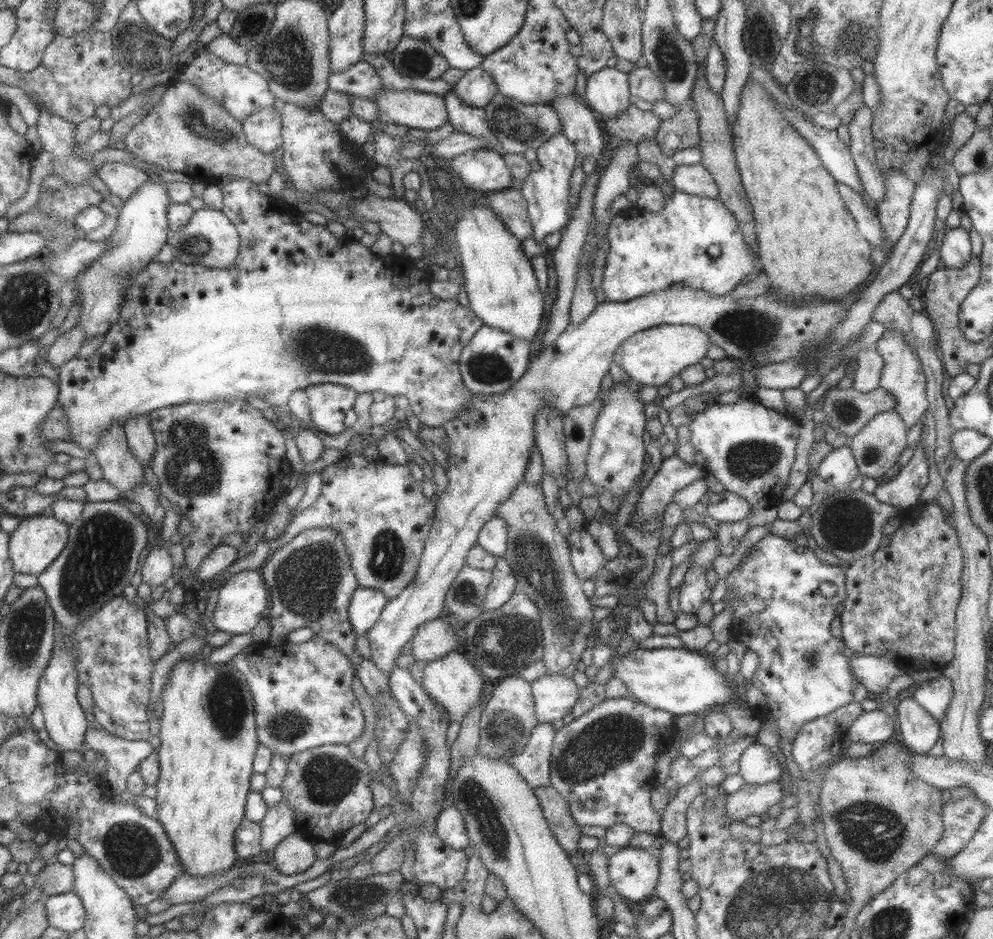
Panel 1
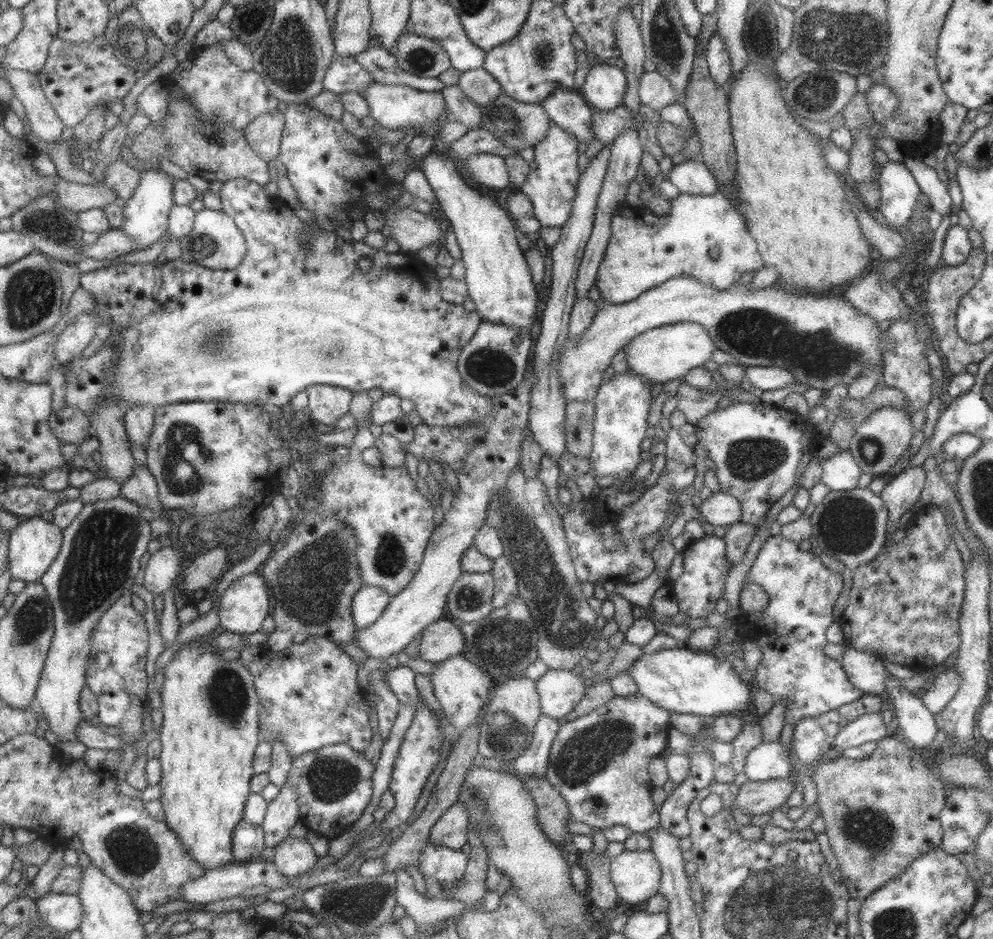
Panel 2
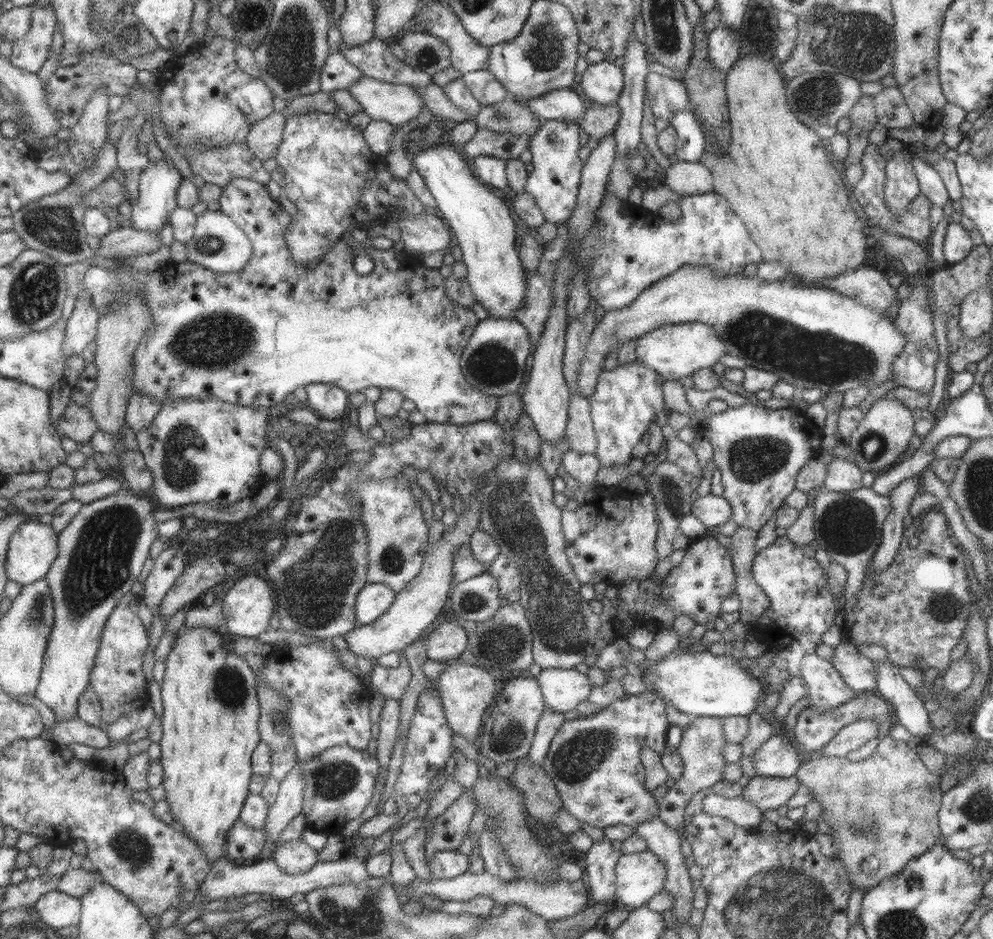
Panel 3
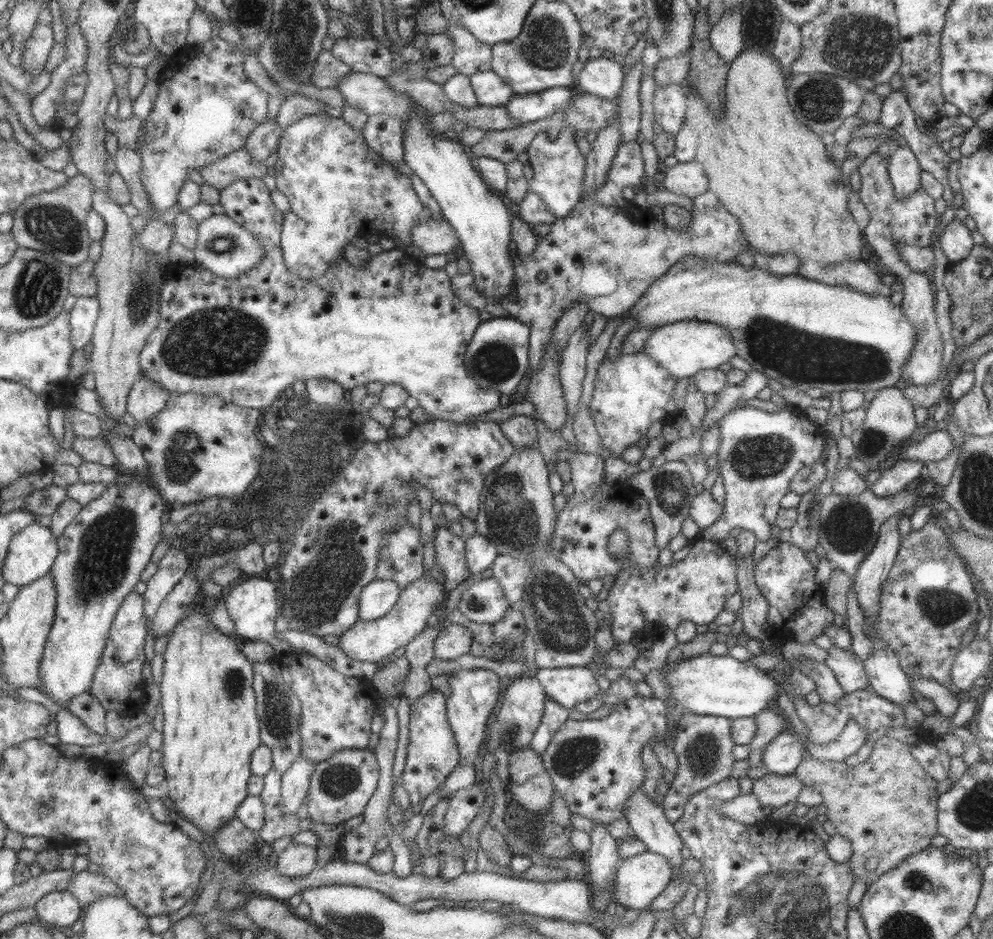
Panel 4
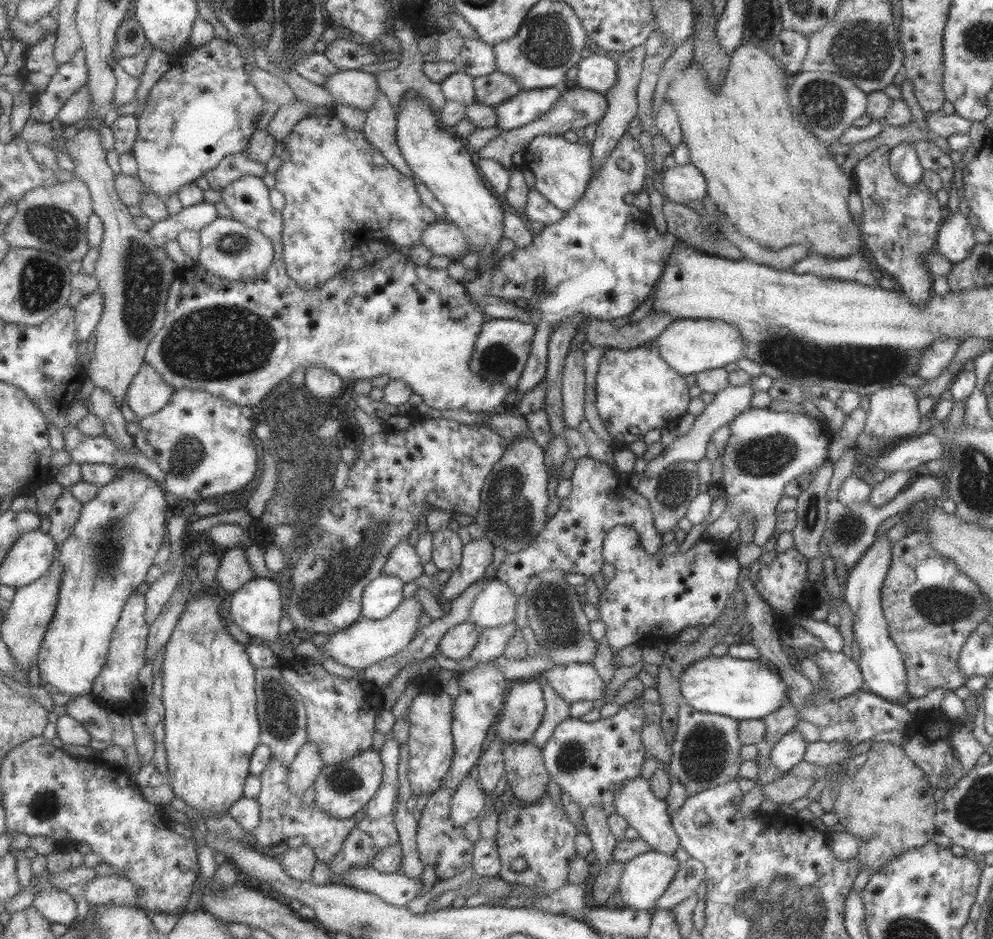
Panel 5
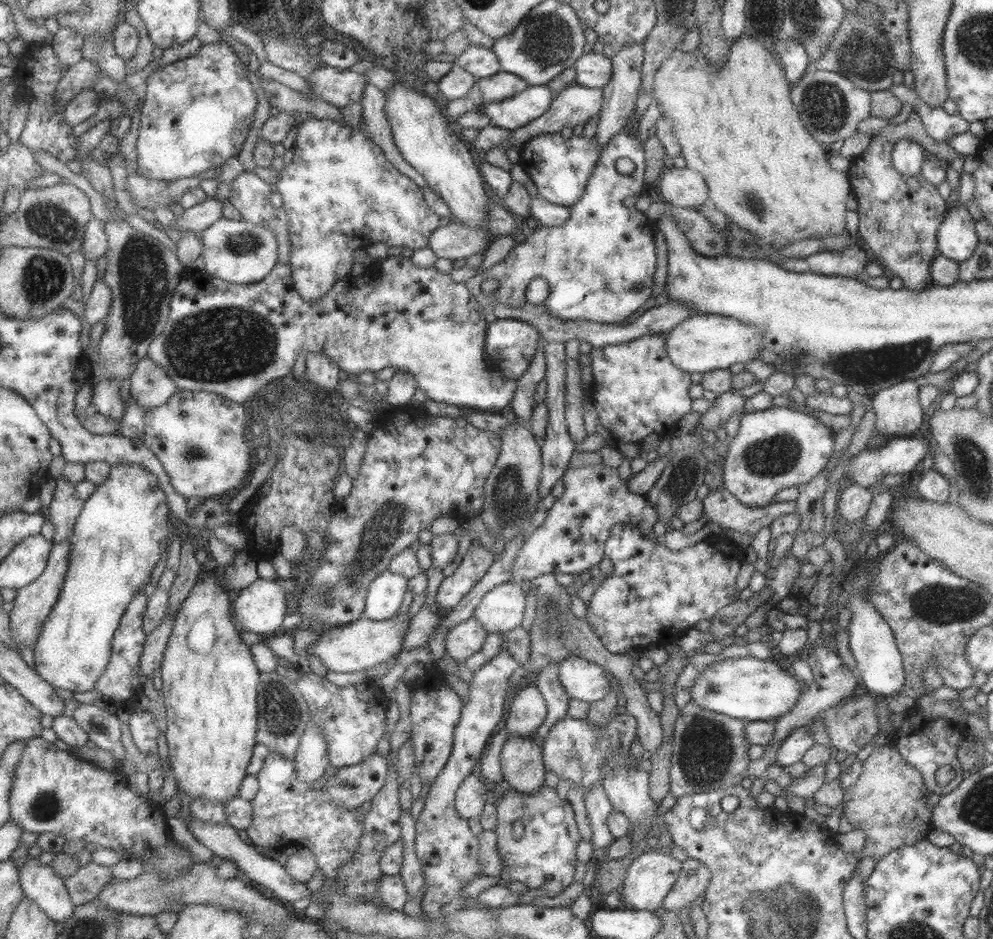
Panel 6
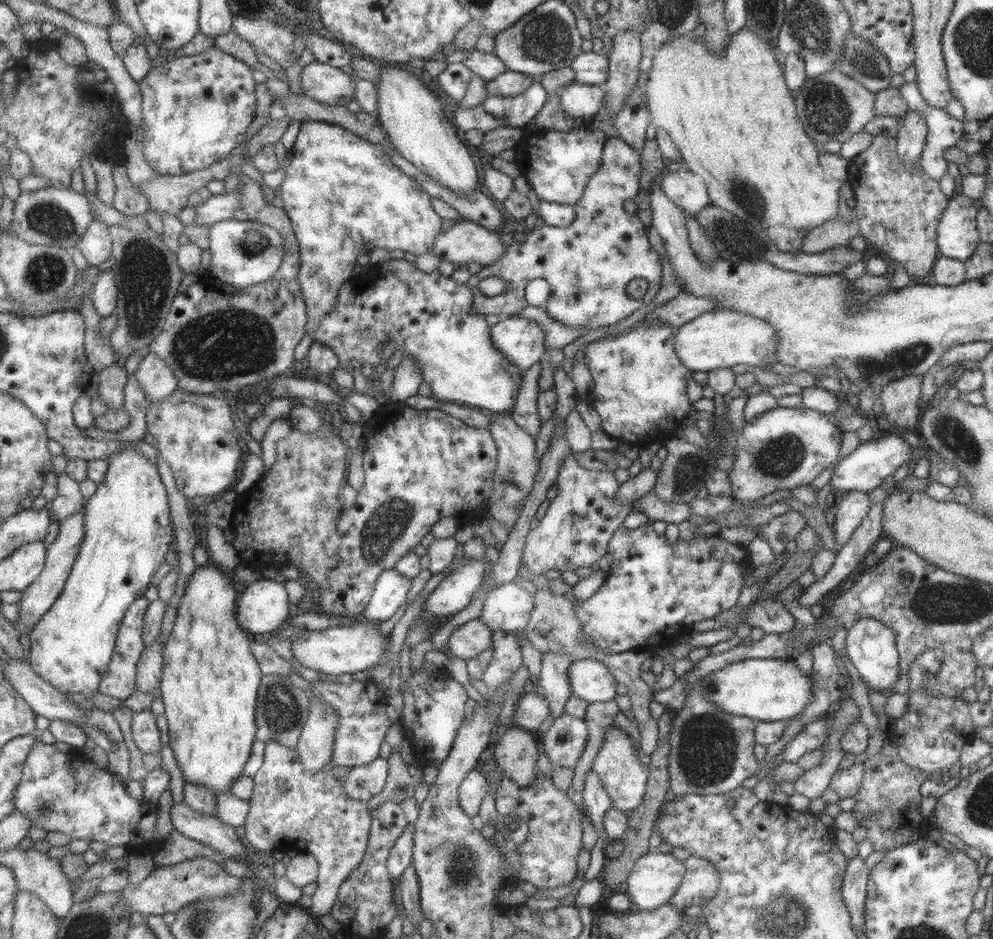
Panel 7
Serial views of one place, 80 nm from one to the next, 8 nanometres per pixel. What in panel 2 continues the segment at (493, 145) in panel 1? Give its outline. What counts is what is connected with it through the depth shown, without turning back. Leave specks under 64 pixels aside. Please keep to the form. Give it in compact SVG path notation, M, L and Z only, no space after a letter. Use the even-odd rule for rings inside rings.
M457 83L443 88L442 93L446 104L450 108L448 119L467 125L469 129L476 129L481 124L480 106L472 101Z

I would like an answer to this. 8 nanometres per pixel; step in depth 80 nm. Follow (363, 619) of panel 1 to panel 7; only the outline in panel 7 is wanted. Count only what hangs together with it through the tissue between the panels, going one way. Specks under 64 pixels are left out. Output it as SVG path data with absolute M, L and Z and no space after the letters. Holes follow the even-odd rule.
M387 569L378 578L374 595L363 619L371 622L383 622L393 618L401 606L408 603L408 596L414 584L414 578Z

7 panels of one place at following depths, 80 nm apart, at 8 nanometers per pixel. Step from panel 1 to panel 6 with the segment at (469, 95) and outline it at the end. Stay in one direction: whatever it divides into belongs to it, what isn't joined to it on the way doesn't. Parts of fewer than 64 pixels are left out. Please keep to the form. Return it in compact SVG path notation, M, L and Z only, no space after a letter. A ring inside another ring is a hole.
M507 71L496 72L489 78L477 79L483 103L509 98L521 92L527 84L515 74Z

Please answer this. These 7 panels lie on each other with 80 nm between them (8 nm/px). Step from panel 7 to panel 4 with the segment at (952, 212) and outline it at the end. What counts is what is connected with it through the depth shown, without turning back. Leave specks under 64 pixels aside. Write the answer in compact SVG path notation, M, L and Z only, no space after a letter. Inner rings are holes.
M953 219L939 232L938 245L951 264L963 260L970 254L974 245L972 232L965 227L964 221Z

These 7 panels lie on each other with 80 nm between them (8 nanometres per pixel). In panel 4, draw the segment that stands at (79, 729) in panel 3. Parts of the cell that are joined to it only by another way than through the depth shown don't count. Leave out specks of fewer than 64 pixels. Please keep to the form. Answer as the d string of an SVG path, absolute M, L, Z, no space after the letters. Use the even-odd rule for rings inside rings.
M68 708L57 713L57 736L61 743L87 746L101 744L101 734L93 732L78 716Z

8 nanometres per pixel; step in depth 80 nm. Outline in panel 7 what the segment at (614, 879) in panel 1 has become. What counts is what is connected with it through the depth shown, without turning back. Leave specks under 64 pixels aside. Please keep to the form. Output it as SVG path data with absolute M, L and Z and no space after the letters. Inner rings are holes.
M671 853L641 855L625 880L632 909L650 911L668 904L684 872L683 861Z

